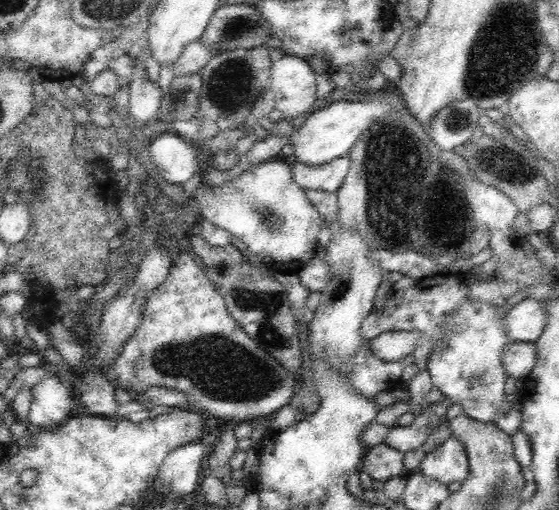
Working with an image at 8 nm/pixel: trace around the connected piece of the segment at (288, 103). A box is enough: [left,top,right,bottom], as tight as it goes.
[270,55,318,123]

